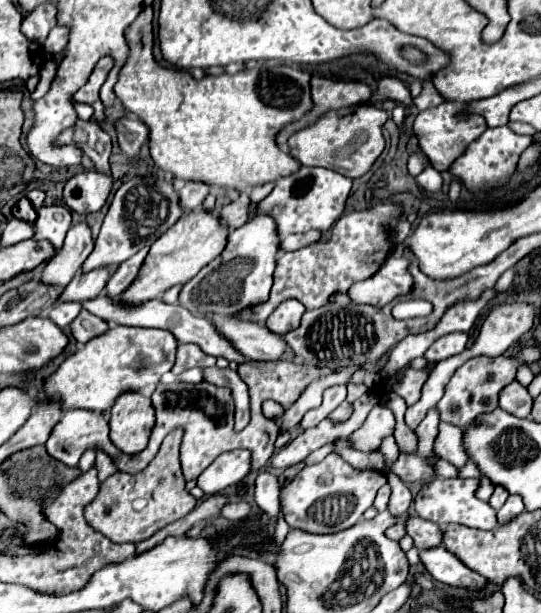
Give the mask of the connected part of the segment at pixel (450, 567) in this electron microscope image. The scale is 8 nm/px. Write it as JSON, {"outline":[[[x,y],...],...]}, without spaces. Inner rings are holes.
{"outline":[[[432,547],[420,551],[420,561],[426,567],[426,571],[440,583],[462,587],[462,589],[482,589],[486,585],[486,579],[468,567],[464,567],[458,557],[450,555],[446,547]]]}

